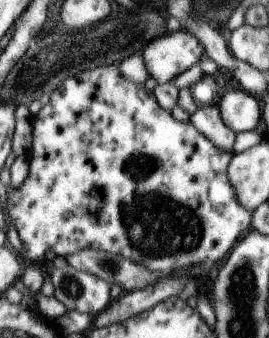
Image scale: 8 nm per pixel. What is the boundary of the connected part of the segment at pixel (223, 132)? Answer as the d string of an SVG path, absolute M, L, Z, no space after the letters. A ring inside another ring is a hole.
M216 104L202 106L201 108L196 107L188 120L216 148L226 149L230 154L233 154L232 143L235 132L222 122Z

